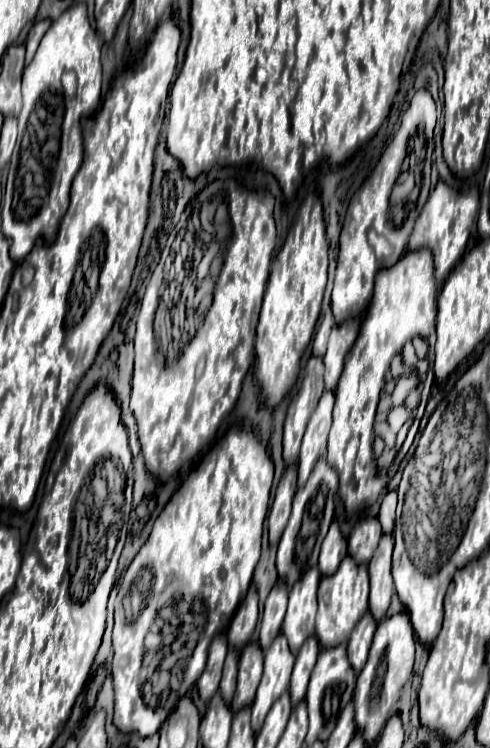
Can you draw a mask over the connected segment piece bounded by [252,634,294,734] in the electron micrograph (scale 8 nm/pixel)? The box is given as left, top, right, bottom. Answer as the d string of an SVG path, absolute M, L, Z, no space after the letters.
M284 634L272 642L264 654L264 676L252 704L252 730L260 732L266 714L270 712L274 700L278 700L290 688L290 674L294 668L294 656L288 648Z

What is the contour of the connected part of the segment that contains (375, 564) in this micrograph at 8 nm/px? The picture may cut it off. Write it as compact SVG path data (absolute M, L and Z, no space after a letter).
M384 534L380 540L380 546L376 554L372 556L372 562L368 564L370 570L370 612L380 622L388 608L394 594L394 582L390 572L390 560L392 560L392 548L394 540L390 534Z

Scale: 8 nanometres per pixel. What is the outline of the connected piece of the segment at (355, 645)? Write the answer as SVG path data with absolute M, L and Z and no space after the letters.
M364 614L364 618L358 622L358 626L352 632L352 638L348 642L348 660L356 674L360 674L360 670L364 668L364 664L368 660L368 650L370 650L374 632L376 632L374 618L370 614Z

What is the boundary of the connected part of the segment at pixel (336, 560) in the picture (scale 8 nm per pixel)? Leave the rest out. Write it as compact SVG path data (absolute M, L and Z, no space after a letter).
M334 520L328 534L326 534L326 540L322 544L322 552L320 552L320 572L322 576L332 576L336 574L340 562L344 560L344 556L348 554L348 544L346 544L346 538L340 534L340 528L338 528L338 522Z

